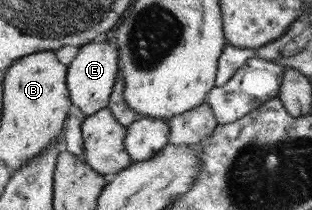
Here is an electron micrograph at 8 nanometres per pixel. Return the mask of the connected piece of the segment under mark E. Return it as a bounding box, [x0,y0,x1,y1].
[69,37,118,117]

